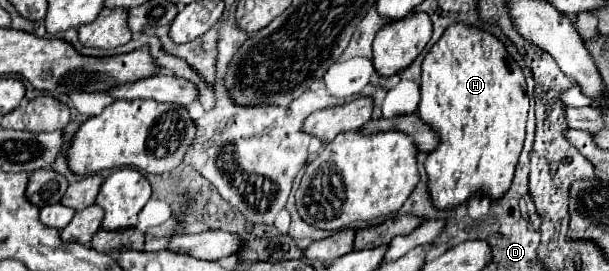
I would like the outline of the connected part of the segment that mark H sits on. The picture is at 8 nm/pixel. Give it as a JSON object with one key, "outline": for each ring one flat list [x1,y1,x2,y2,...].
{"outline":[[453,23,429,49,421,71,419,117,441,137,439,147,425,159,435,207,455,207,477,191,487,191,491,199,503,197,523,147,529,109,519,63,495,35,467,23]]}

